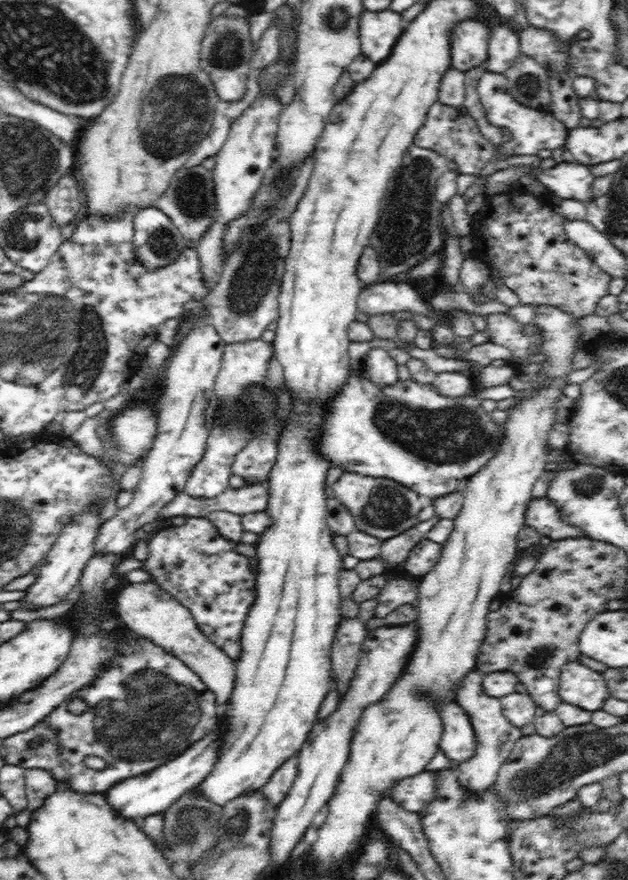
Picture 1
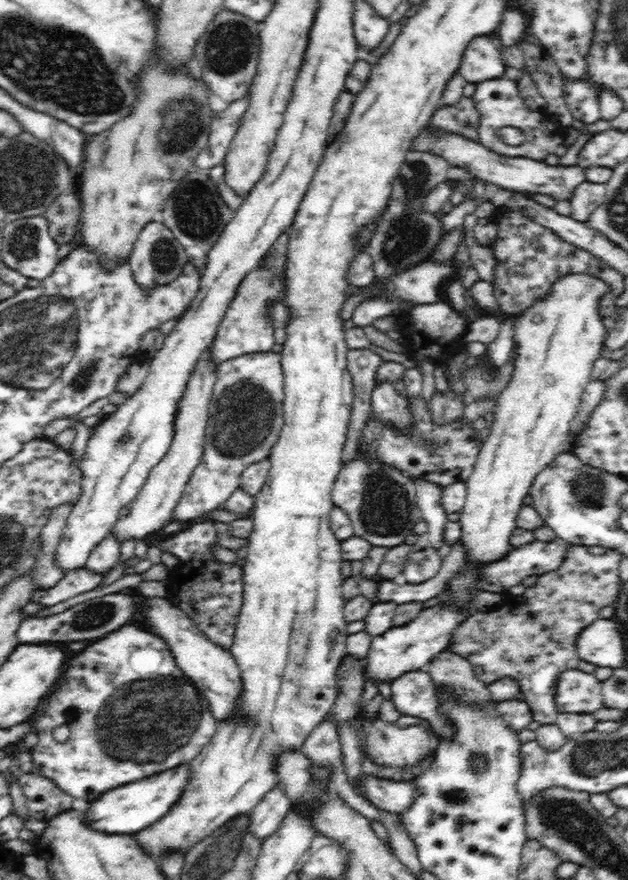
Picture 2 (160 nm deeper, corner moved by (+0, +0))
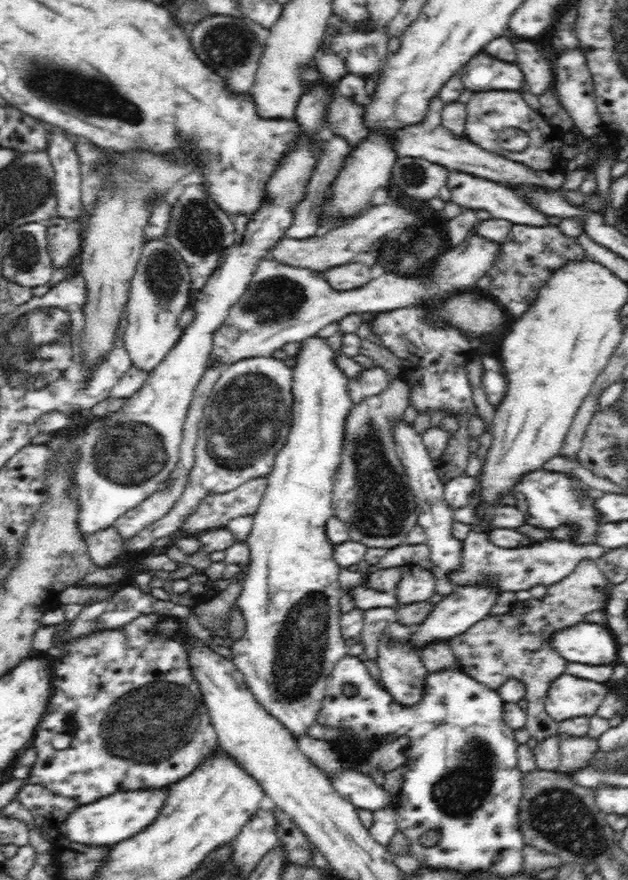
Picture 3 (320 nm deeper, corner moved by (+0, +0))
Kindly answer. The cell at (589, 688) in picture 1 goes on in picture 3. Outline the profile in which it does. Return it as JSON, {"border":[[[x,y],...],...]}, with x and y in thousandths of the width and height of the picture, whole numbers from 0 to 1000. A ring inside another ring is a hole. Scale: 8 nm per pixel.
{"border":[[[900,765],[873,782],[869,810],[893,820],[924,814],[943,815],[967,791],[962,776],[919,770]]]}

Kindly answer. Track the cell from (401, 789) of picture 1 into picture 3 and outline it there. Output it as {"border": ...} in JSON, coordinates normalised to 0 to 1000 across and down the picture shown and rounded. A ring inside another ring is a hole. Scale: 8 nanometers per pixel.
{"border":[[[554,873],[522,882],[533,899],[567,919],[599,923],[611,918],[629,919],[635,915],[635,903],[623,903],[596,890],[589,880],[573,878]]]}

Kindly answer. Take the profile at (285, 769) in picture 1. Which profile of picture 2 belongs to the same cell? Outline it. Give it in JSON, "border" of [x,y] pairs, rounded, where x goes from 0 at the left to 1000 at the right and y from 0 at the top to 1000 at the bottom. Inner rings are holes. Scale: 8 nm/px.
{"border":[[[441,889],[403,919],[396,930],[396,944],[419,956],[446,941],[449,932],[455,931],[463,918],[460,907]]]}

